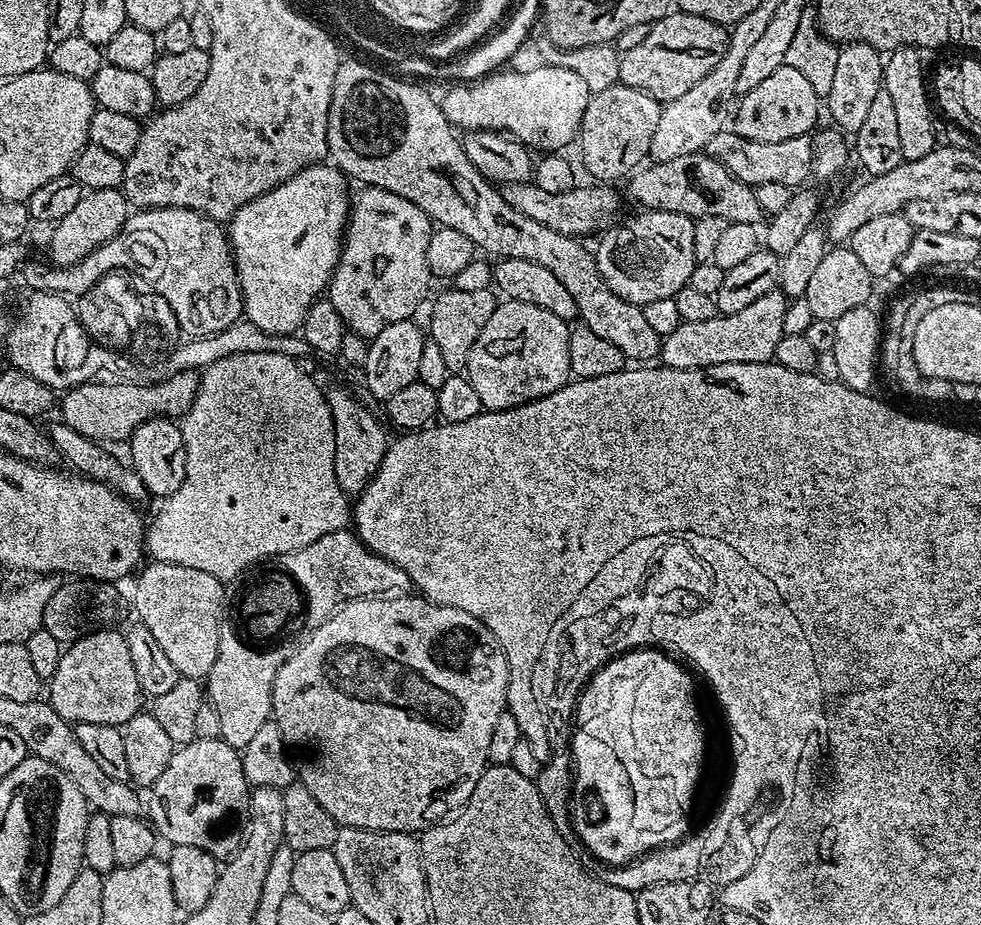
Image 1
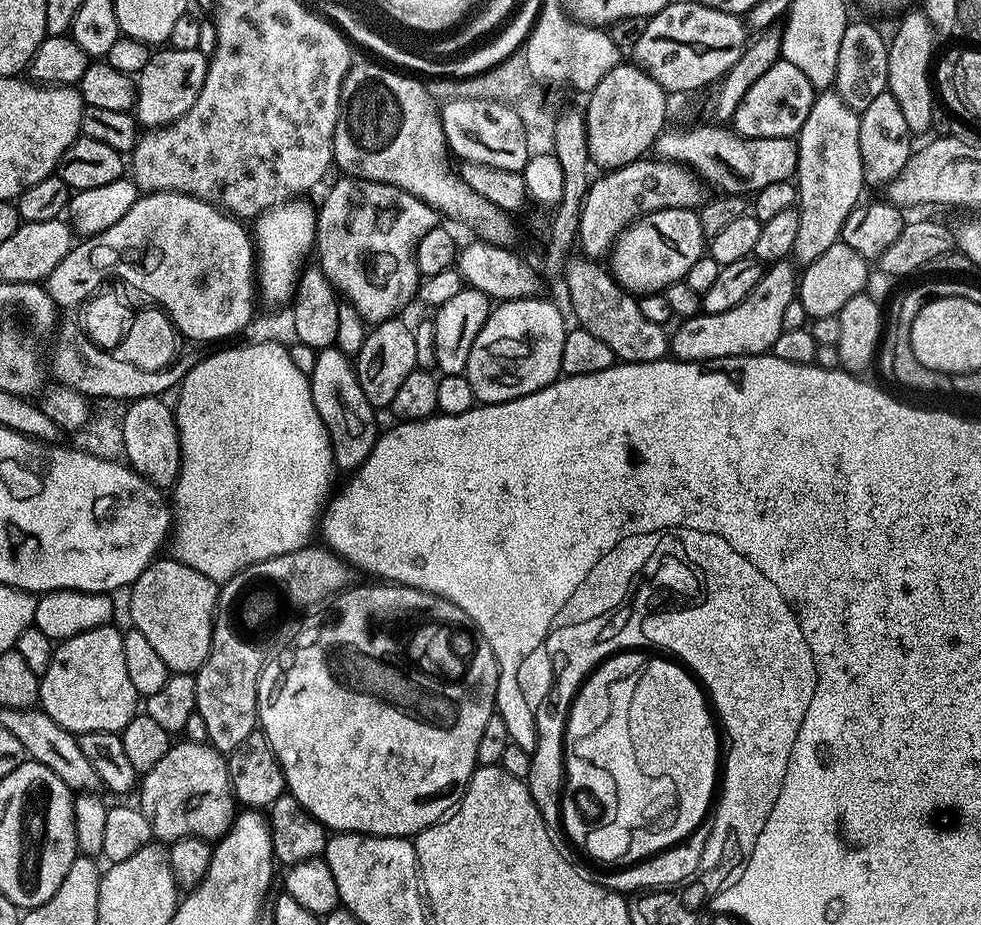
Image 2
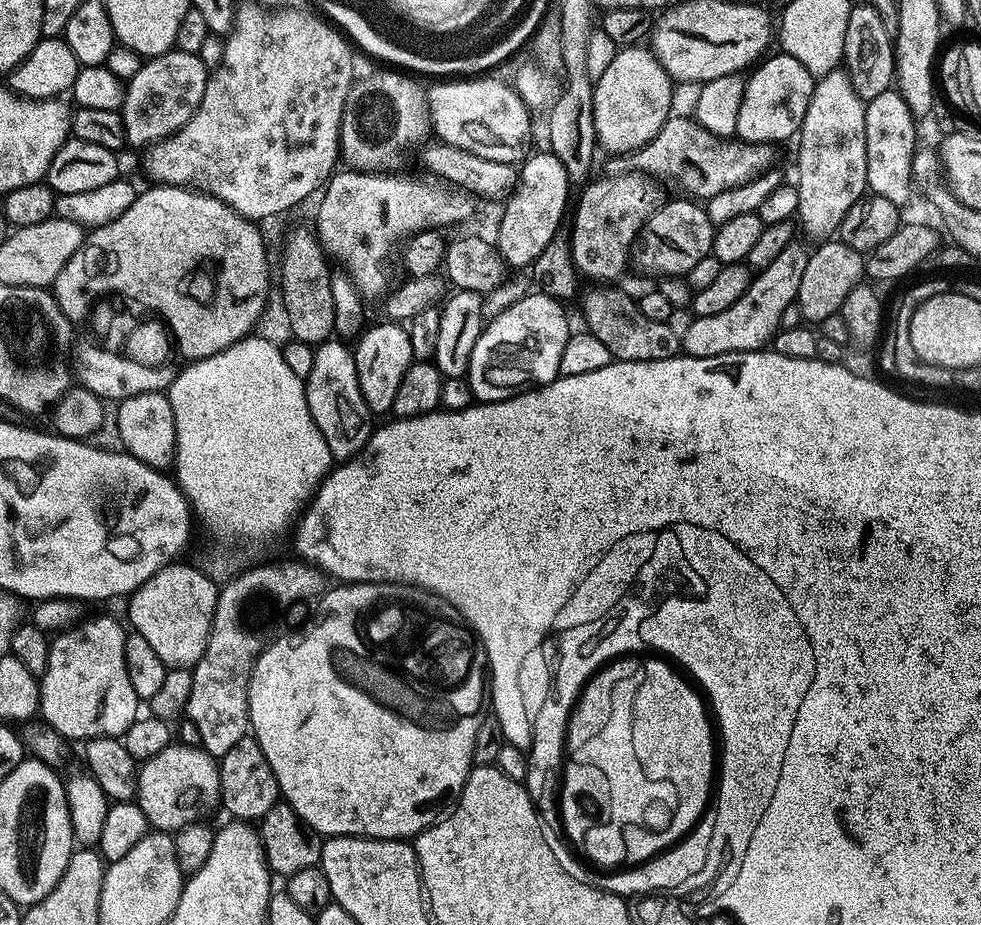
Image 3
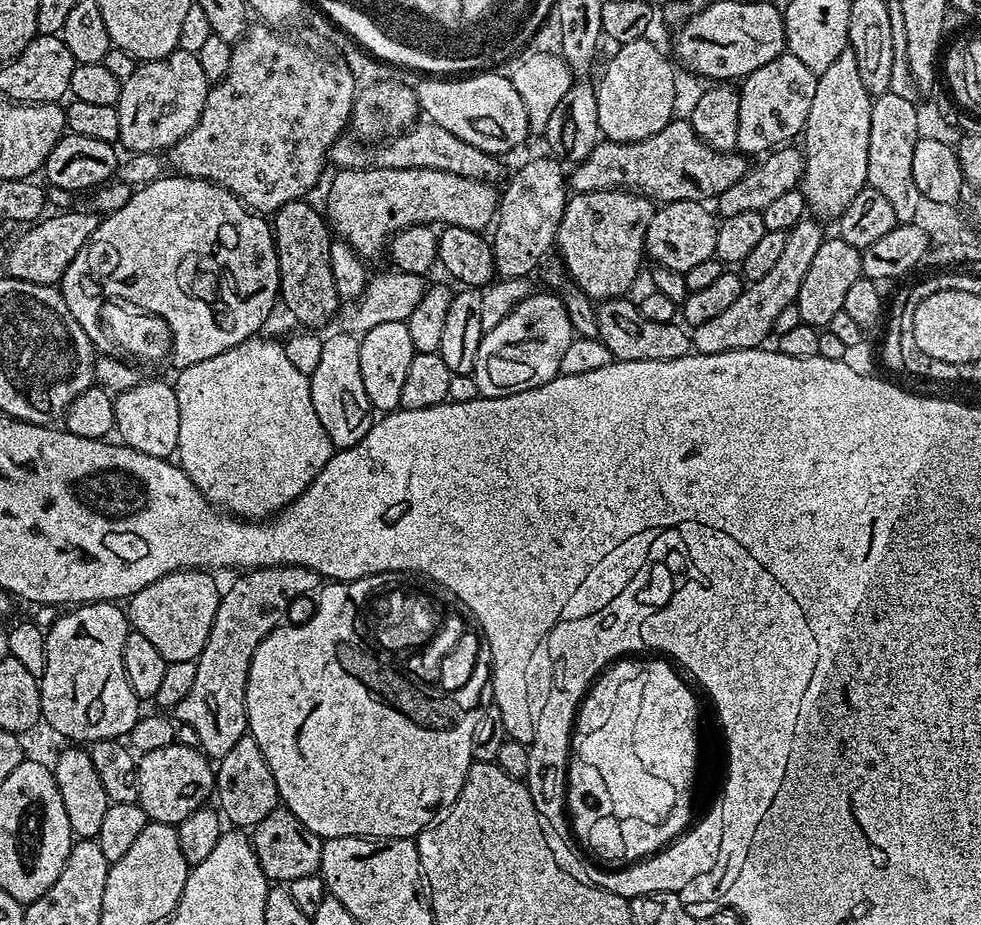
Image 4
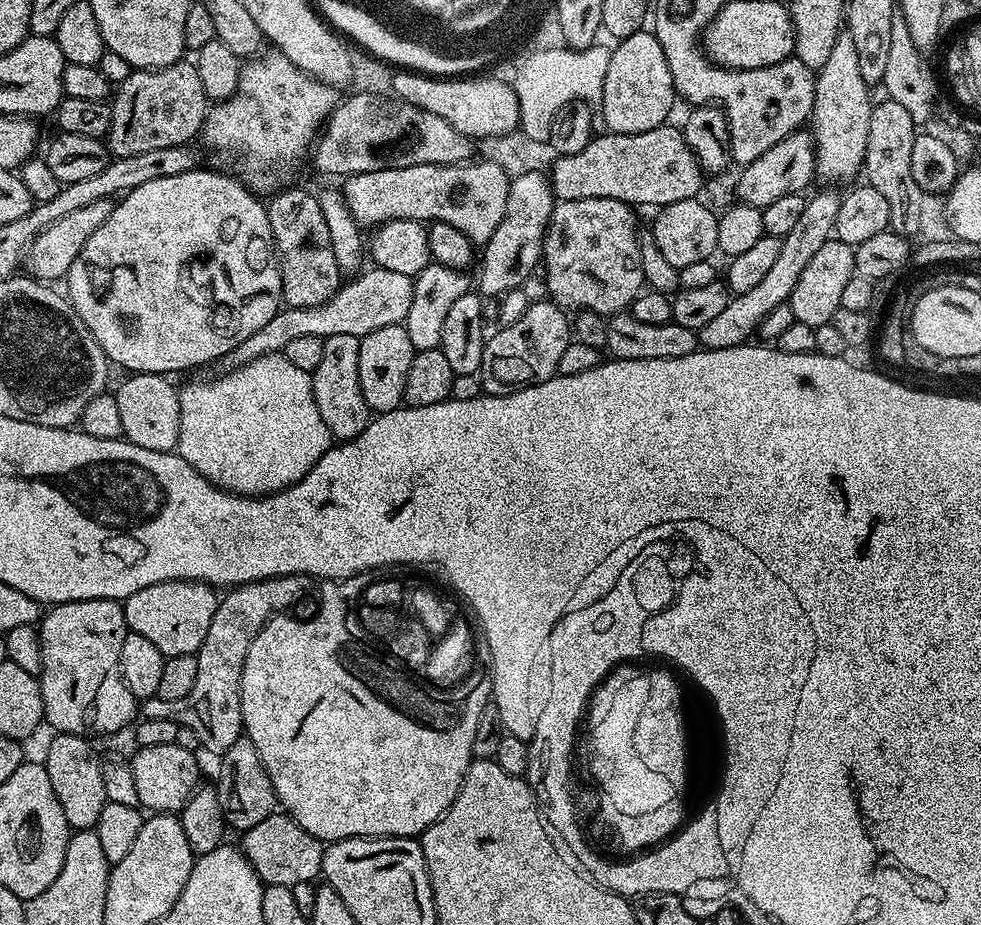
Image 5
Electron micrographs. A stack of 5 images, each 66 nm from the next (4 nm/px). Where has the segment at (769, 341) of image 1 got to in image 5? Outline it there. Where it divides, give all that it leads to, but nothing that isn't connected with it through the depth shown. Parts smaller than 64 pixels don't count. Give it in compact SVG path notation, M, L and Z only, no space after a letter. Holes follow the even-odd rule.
M836 190L824 191L828 192L816 192L805 199L802 215L790 229L790 234L782 237L778 258L774 261L773 268L762 278L762 282L758 282L754 290L746 290L746 294L733 295L722 314L716 315L708 325L698 329L699 343L705 349L736 348L740 344L749 343L757 335L760 323L766 316L779 304L787 302L794 285L798 283L798 277L802 275L802 270L806 270L806 265L810 263L810 258L818 254L818 250L826 241L833 239L842 196Z

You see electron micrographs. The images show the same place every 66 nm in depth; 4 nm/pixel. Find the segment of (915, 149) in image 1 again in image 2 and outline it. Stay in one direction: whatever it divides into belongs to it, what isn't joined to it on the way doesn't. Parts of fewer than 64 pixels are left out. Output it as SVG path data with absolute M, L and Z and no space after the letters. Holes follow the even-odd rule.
M914 13L903 17L905 20L888 40L887 91L892 93L894 102L898 102L909 133L917 134L916 132L924 131L927 133L932 127L931 110L934 105L934 84L930 79L930 69L934 64L934 59L932 60L934 29L923 13Z

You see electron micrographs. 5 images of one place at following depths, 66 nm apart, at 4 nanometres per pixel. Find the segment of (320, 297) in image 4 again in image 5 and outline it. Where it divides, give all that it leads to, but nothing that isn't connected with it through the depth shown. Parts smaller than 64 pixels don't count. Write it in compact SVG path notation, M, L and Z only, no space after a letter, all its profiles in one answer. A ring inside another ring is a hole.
M288 186L277 191L266 204L268 217L270 218L272 241L276 243L276 259L280 261L282 300L290 308L313 308L324 304L334 296L342 283L342 273L334 259L333 247L330 244L329 227L326 226L326 219L322 216L322 209L317 197L313 193L308 193L304 188L292 187Z

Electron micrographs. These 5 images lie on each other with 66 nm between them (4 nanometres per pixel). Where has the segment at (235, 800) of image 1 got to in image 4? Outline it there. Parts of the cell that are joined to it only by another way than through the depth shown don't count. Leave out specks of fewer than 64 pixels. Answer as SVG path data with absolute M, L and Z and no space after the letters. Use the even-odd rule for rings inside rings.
M174 742L162 750L150 750L143 753L136 765L136 773L138 774L140 809L147 814L149 821L154 824L180 825L186 818L190 818L190 814L194 814L199 808L205 807L214 792L213 761L205 756L200 748L182 746L178 742Z

